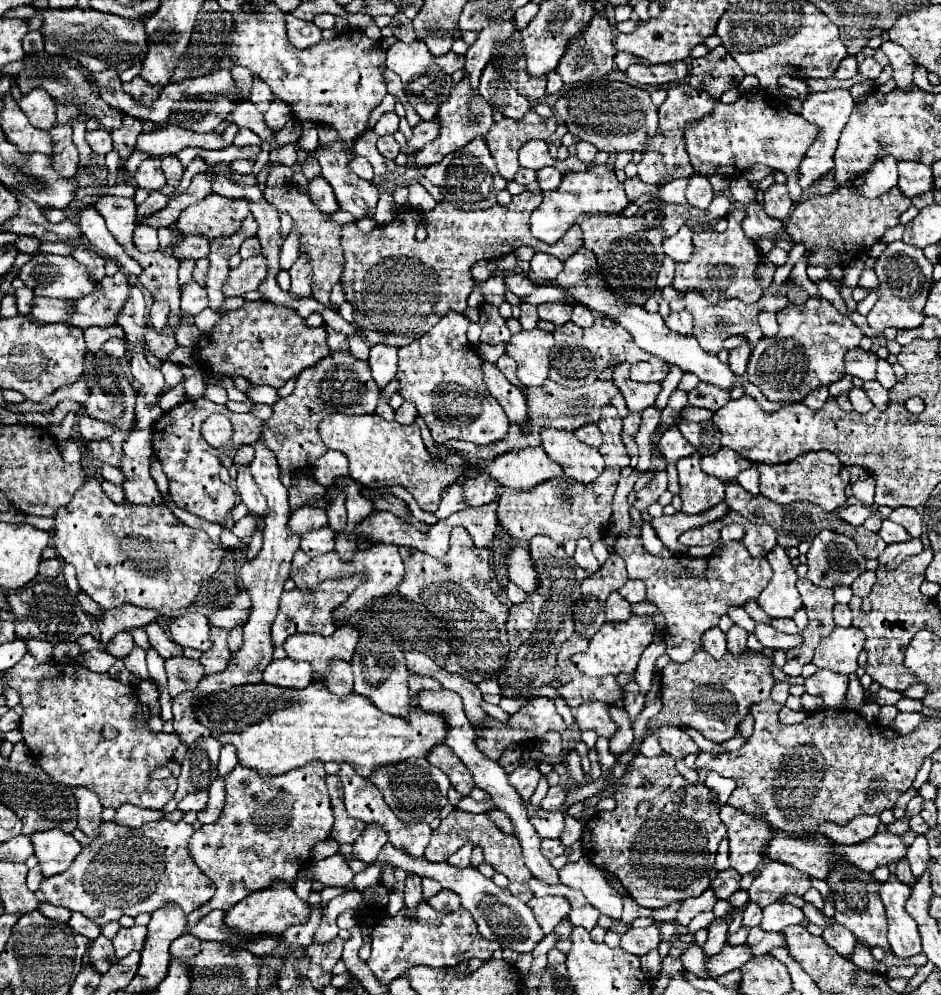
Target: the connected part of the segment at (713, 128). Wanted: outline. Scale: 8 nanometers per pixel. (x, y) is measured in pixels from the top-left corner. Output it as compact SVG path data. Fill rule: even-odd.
M762 90L742 94L734 104L716 102L716 112L708 114L708 118L702 118L700 122L694 122L686 130L686 150L690 154L690 162L696 170L696 174L734 174L744 168L750 168L752 162L766 164L774 170L780 170L786 174L790 198L794 202L800 202L800 186L796 182L796 170L808 150L808 146L814 142L820 128L816 124L810 124L802 118L802 114L794 114L788 110L788 106L778 100L776 96L770 96Z

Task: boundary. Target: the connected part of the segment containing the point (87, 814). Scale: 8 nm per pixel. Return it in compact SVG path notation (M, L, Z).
M70 786L70 790L78 802L78 828L90 838L96 836L96 830L102 822L102 804L98 796L84 786Z

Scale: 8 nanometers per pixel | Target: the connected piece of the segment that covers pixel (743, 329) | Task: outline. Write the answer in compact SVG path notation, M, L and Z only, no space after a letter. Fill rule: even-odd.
M784 284L780 286L778 292L770 292L772 288L766 288L766 292L762 294L760 302L754 302L754 304L746 304L738 298L722 298L720 302L712 304L708 302L708 298L704 298L702 294L696 294L696 292L686 292L682 296L682 300L686 302L686 310L690 312L694 319L694 326L692 335L698 340L700 347L708 354L718 354L724 346L724 340L730 338L730 336L736 336L736 334L744 334L750 342L758 342L762 338L762 332L760 332L760 326L758 326L758 314L762 310L782 310L786 308L788 304L788 298L786 298L786 290L784 290Z

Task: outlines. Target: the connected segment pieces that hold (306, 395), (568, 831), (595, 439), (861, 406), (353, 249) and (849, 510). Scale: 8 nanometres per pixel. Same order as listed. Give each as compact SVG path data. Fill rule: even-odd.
M332 352L320 366L304 370L296 380L296 388L290 396L280 398L272 410L272 418L264 422L262 438L266 446L278 456L282 472L310 474L314 462L326 454L326 446L318 434L318 424L338 412L346 414L372 414L378 404L378 386L368 370L368 364L356 360L352 354Z
M566 816L566 828L562 832L562 843L567 847L581 840L584 827L578 820L574 820L572 816Z
M596 424L580 426L580 428L576 430L576 436L578 436L582 442L586 442L586 444L590 444L590 446L594 446L594 448L600 448L600 446L602 446L602 432L600 432L600 428L598 428Z
M854 386L854 388L850 390L848 398L850 398L850 402L852 402L854 410L856 410L856 412L860 412L860 414L866 414L866 412L872 408L872 402L870 402L868 394L866 394L862 388L856 388L856 386Z
M522 192L512 198L508 206L492 206L488 210L464 212L454 208L448 202L438 202L434 210L422 212L414 208L400 208L392 222L384 226L376 226L372 232L362 232L356 222L348 222L342 226L342 248L344 248L344 272L342 282L346 290L346 300L354 306L354 322L360 326L364 338L370 344L390 344L390 346L406 346L412 344L414 338L426 334L426 324L430 324L432 314L444 316L448 310L466 310L466 298L474 288L474 278L470 268L480 260L496 260L504 254L518 250L520 246L530 246L536 252L546 252L556 256L558 260L566 260L582 246L582 230L568 230L556 244L544 244L532 238L528 220L530 212L540 206L540 194ZM418 226L424 226L428 236L426 240L416 240Z
M846 504L846 506L840 508L838 516L840 516L842 520L846 520L848 524L852 524L852 526L862 526L864 520L872 516L872 512L870 512L870 508L864 506L864 504Z

